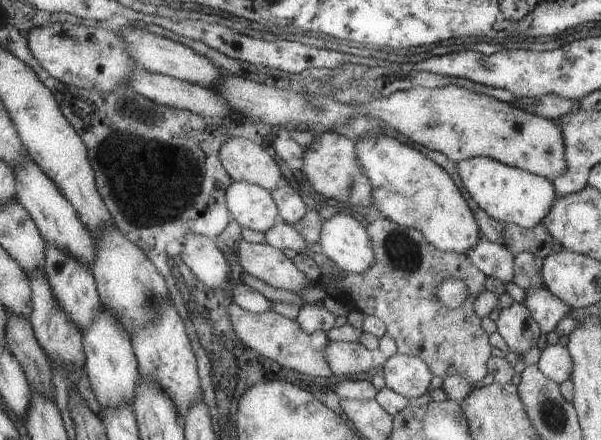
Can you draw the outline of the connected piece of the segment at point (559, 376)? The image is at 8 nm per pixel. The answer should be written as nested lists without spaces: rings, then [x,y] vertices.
[[[563,345],[545,346],[540,351],[536,364],[537,369],[556,384],[564,383],[570,379],[573,363],[568,350]]]

